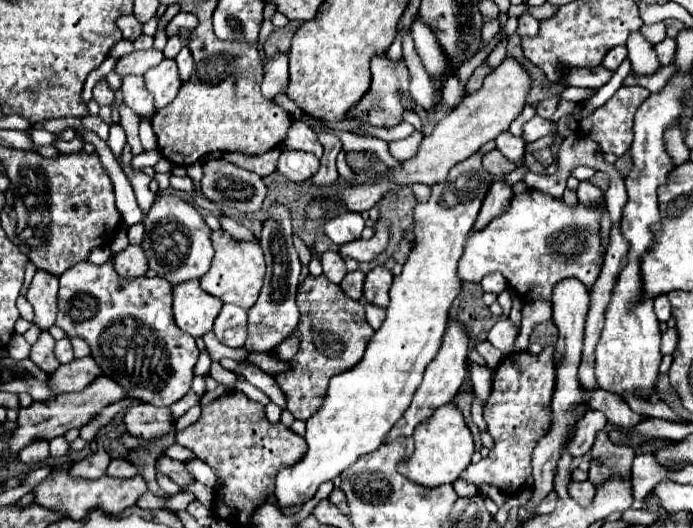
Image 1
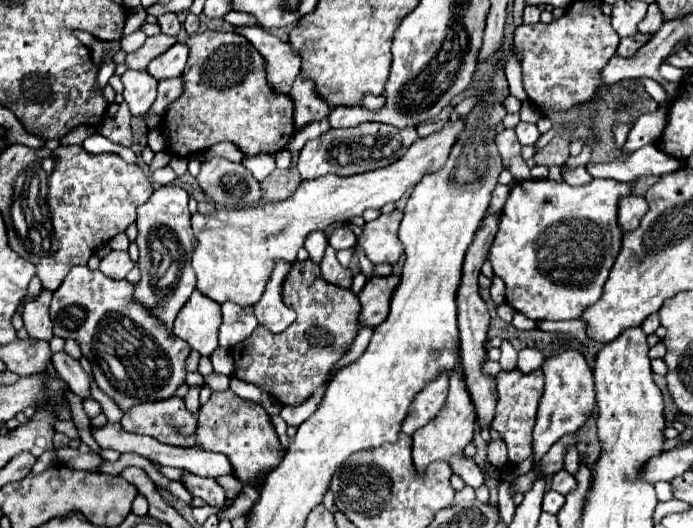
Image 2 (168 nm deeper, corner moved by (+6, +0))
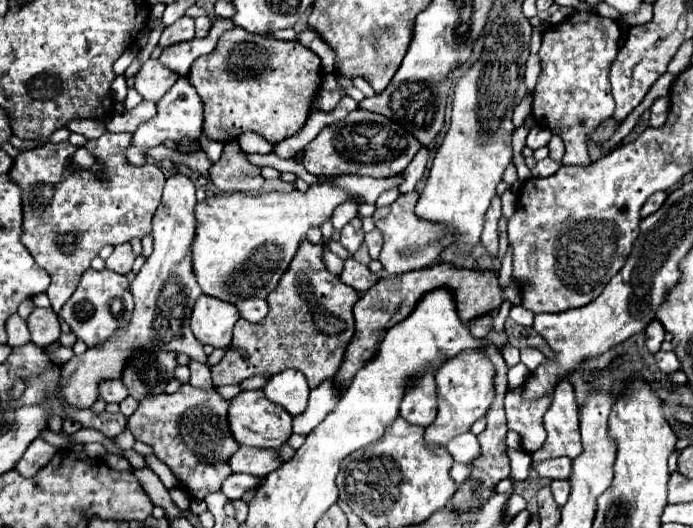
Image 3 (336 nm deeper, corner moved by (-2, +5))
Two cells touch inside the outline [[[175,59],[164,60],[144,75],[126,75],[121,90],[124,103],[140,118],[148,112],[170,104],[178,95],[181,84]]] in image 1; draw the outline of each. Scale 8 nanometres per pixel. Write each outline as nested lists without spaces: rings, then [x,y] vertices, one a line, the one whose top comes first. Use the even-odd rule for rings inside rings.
[[[175,59],[164,60],[150,68],[144,75],[143,80],[145,87],[152,93],[155,103],[155,109],[162,109],[162,107],[170,104],[178,95],[181,84],[178,65]]]
[[[126,75],[122,79],[122,94],[128,108],[138,114],[140,118],[155,110],[152,93],[145,87],[143,75]]]

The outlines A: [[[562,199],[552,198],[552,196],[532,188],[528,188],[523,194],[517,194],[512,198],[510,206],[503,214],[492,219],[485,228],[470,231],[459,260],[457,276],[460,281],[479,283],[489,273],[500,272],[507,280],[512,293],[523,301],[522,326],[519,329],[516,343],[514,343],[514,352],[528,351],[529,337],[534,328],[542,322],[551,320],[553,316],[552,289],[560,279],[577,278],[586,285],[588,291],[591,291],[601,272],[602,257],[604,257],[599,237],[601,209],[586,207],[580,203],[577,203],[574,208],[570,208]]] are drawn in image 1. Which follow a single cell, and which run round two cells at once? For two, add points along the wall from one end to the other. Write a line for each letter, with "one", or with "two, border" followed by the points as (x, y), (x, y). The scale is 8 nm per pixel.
A: two, border (550, 301), (539, 298), (523, 302)

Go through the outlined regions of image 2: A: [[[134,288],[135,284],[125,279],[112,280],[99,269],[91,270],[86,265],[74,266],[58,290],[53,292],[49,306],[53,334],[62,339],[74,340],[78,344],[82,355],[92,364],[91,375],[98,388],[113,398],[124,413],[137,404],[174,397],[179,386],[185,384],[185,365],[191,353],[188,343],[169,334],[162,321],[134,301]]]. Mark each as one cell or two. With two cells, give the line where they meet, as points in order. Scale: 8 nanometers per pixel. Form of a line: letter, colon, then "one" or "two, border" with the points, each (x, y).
A: one

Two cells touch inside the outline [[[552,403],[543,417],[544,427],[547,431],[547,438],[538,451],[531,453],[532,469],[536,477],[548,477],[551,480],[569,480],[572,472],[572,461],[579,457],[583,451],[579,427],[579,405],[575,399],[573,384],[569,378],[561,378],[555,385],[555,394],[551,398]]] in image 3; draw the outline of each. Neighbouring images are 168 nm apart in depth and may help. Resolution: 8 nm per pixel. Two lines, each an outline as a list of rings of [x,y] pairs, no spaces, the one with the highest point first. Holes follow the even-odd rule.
[[[561,378],[555,385],[552,403],[543,417],[547,438],[538,451],[531,453],[532,462],[558,457],[576,459],[583,451],[579,427],[579,405],[569,378]]]
[[[558,457],[540,462],[533,462],[532,469],[536,472],[536,477],[548,477],[551,480],[569,480],[572,472],[572,459],[569,457]]]

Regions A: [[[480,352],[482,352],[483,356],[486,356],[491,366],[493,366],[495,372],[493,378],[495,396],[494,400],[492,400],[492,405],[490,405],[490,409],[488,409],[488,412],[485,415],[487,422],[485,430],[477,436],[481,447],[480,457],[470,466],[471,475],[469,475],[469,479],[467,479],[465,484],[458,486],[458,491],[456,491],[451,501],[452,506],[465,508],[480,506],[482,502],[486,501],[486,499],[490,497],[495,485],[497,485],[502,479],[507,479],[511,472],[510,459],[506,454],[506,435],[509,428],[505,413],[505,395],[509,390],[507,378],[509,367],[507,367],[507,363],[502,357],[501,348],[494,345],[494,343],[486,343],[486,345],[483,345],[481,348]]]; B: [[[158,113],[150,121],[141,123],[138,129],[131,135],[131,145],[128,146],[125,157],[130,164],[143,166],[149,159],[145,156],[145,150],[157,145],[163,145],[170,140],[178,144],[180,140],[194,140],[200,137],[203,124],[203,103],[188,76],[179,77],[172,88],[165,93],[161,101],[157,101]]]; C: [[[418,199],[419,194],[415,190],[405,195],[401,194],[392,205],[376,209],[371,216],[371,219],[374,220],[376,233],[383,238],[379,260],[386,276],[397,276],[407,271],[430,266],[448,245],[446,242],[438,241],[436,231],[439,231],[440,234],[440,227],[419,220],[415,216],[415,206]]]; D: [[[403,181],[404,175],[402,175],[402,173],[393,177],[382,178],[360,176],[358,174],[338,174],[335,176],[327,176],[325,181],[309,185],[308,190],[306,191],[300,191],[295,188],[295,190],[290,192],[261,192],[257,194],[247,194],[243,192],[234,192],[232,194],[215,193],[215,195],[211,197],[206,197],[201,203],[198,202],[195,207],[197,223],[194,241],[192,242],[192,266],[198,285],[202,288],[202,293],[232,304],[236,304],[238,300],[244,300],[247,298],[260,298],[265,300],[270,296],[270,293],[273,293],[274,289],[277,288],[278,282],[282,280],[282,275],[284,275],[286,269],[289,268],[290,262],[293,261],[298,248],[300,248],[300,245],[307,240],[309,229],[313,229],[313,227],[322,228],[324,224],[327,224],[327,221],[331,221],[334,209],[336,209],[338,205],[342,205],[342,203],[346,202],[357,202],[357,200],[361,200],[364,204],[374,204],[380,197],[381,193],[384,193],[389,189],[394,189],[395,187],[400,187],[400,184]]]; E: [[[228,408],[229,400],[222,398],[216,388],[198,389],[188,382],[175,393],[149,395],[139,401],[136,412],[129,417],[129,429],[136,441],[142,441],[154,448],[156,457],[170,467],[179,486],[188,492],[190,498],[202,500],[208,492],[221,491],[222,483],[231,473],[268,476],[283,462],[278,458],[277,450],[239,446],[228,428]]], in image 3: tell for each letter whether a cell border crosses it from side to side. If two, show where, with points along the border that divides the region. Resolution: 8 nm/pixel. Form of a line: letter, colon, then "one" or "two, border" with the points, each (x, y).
A: one
B: one
C: one
D: one
E: two, border (239, 446), (226, 461), (226, 465), (231, 472)

